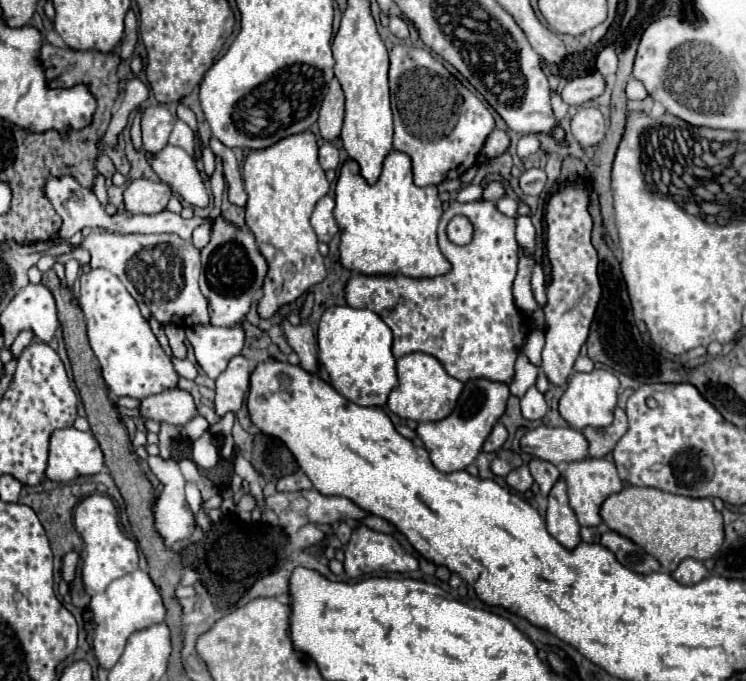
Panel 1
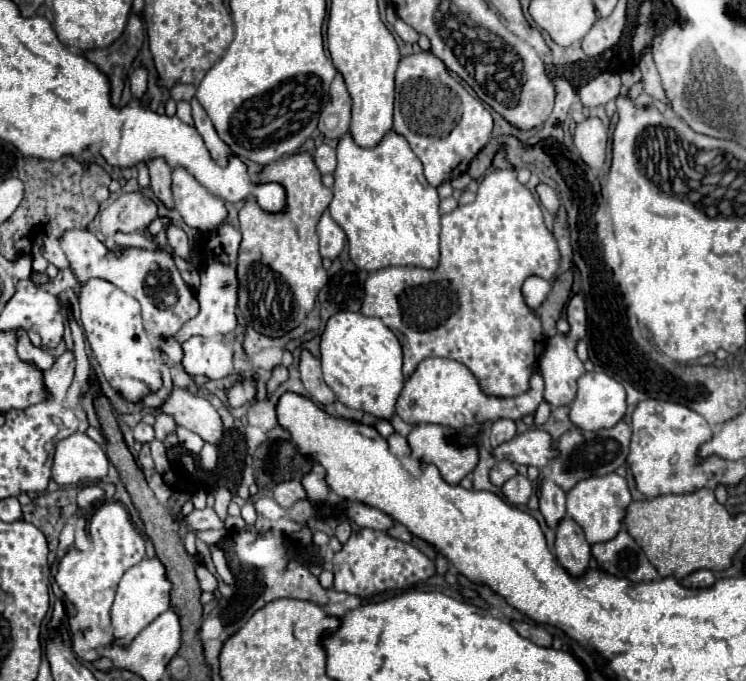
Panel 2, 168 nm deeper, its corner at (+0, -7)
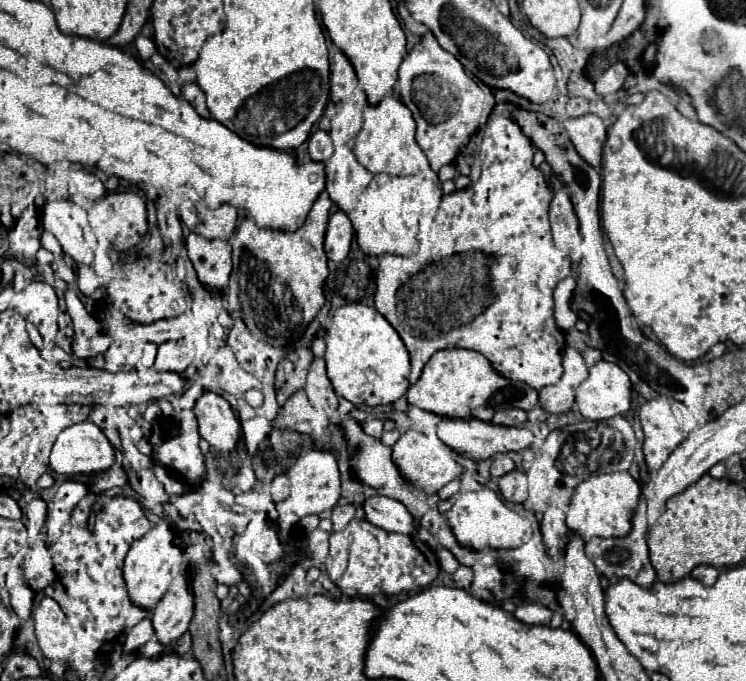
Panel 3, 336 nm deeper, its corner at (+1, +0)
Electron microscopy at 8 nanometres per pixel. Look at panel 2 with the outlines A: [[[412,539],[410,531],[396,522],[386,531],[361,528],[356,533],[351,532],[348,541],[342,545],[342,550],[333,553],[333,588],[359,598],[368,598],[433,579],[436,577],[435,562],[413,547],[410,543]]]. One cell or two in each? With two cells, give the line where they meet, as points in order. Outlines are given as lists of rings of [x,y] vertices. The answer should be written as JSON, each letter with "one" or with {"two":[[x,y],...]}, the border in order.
{"A":{"two":[[384,532],[397,538],[409,542]]}}

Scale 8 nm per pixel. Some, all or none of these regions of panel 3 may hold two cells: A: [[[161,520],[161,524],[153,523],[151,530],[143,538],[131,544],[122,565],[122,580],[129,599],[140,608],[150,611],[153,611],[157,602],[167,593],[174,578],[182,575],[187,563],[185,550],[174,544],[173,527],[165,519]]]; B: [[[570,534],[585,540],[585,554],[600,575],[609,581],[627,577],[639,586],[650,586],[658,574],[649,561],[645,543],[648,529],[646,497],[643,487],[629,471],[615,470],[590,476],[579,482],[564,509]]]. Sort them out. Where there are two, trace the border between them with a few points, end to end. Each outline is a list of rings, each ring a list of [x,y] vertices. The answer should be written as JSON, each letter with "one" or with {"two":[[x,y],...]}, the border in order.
{"A":"one","B":{"two":[[642,491],[631,515],[629,528],[623,535],[597,535],[585,540]]}}

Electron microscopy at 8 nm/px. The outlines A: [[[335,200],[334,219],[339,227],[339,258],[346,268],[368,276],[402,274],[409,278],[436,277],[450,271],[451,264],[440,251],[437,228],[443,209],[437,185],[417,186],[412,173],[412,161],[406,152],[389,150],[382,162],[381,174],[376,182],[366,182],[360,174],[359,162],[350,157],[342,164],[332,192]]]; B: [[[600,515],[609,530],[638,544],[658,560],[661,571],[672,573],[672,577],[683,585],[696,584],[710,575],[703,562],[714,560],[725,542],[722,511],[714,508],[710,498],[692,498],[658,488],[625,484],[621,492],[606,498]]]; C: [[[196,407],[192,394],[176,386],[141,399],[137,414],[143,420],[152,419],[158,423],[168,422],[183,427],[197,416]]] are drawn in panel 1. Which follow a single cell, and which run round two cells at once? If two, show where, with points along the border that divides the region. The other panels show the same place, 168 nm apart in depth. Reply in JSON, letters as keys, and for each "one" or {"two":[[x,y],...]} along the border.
{"A":"one","B":{"two":[[703,561],[686,557],[670,572]]},"C":"one"}

